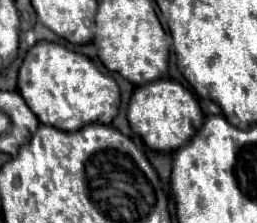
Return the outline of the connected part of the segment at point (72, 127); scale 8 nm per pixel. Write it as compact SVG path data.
M40 41L26 53L18 73L18 93L44 125L62 131L76 131L88 123L110 125L120 105L118 83L112 77L100 73L86 55L50 41Z

